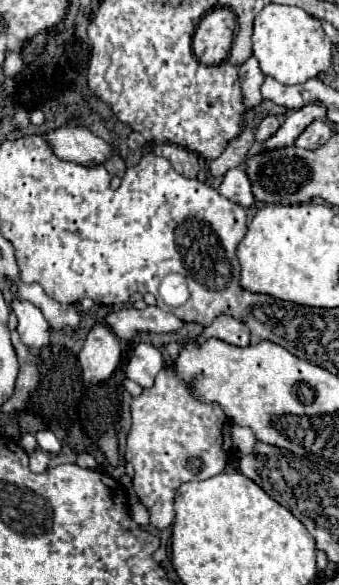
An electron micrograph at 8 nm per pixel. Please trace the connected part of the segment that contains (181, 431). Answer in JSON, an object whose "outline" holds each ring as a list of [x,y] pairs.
{"outline":[[[173,368],[161,370],[155,378],[155,384],[141,392],[141,396],[133,398],[131,402],[131,430],[127,434],[127,448],[125,458],[133,464],[135,476],[133,476],[133,488],[139,496],[139,502],[149,510],[151,514],[151,526],[163,530],[167,528],[175,514],[173,514],[173,498],[177,494],[177,488],[183,482],[189,480],[205,480],[215,474],[221,474],[231,458],[233,442],[229,438],[231,434],[231,422],[223,414],[223,410],[217,404],[203,404],[193,398],[193,394],[187,390],[185,382],[181,382]]]}

